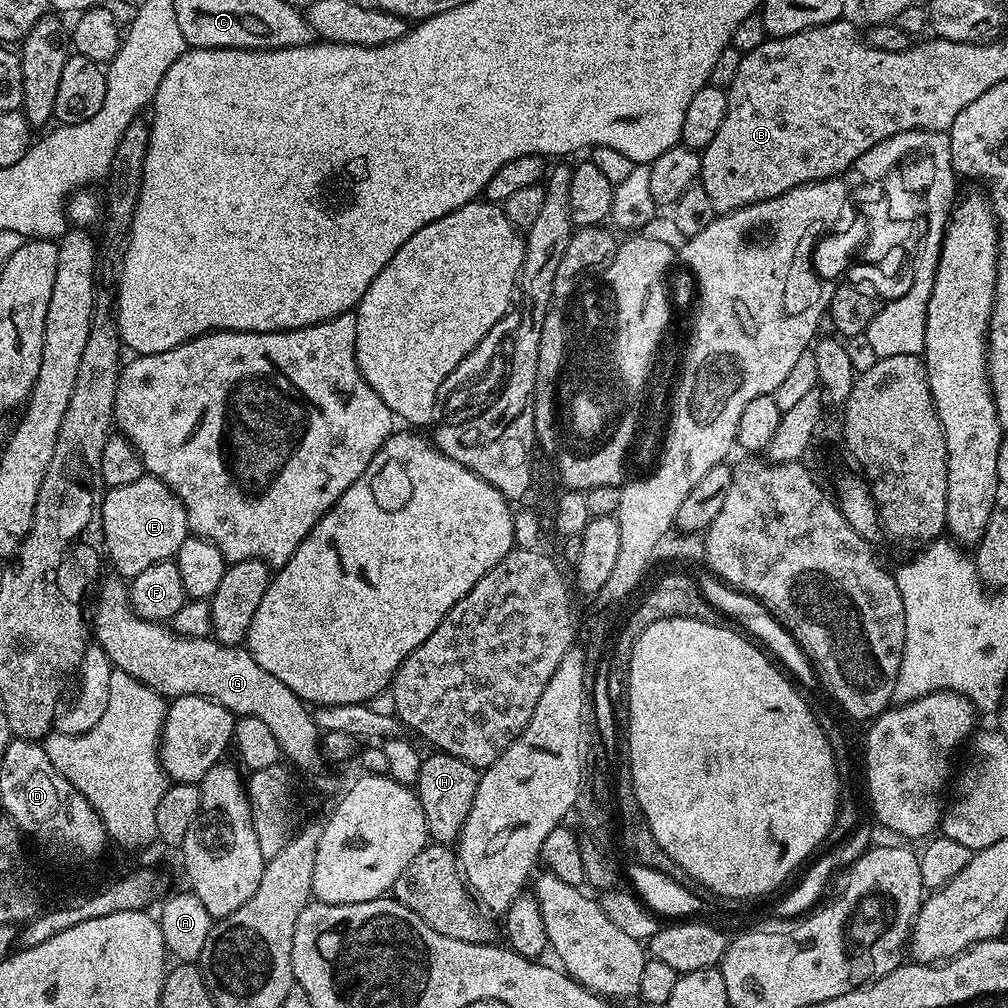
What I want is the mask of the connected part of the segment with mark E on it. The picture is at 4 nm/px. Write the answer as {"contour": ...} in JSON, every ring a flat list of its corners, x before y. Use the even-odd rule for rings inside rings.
{"contour":[[146,474,138,482,130,482,130,486,107,489,99,508,107,559,112,559,113,566,121,572,117,573,124,578,142,574,154,562,173,559,190,534,188,511,157,476]]}

